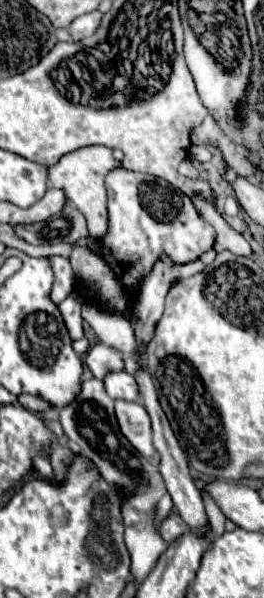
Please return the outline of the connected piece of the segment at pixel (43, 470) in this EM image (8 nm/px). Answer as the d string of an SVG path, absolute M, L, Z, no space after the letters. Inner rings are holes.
M36 458L36 460L34 460L34 468L36 468L36 476L38 476L38 478L54 480L54 470L52 470L52 466L50 466L48 460L44 460L44 458Z

